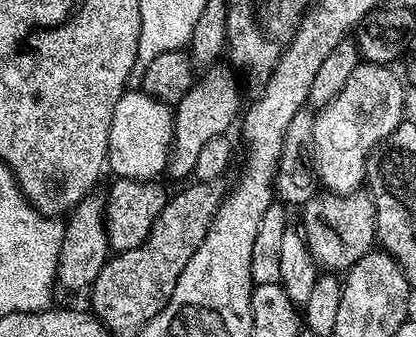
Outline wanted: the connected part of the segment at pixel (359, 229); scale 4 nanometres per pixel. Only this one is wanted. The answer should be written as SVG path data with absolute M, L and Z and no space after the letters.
M317 192L313 195L313 198L307 200L304 205L300 207L299 212L301 212L301 223L299 223L300 229L303 231L303 237L309 244L310 251L315 259L316 265L318 267L324 268L326 266L326 271L329 272L345 272L348 271L350 266L354 266L364 254L369 253L370 250L374 249L375 243L377 242L377 221L375 220L375 204L373 203L373 198L368 194L368 192L356 192L351 194L335 194L330 192Z

